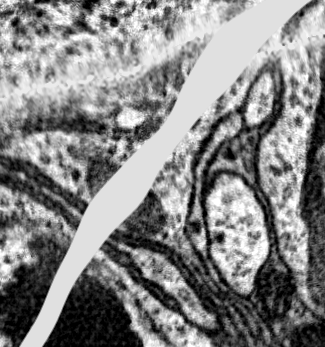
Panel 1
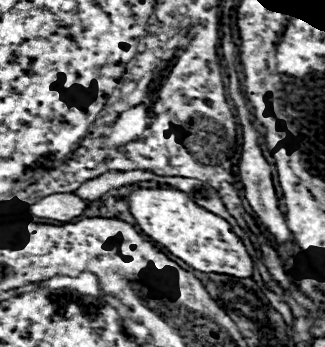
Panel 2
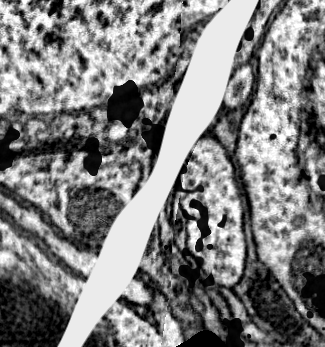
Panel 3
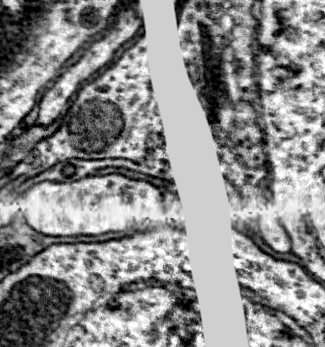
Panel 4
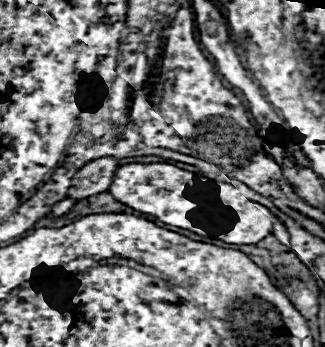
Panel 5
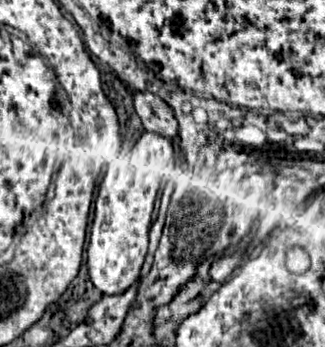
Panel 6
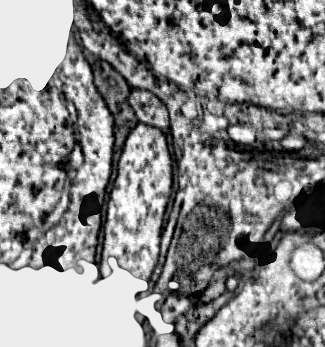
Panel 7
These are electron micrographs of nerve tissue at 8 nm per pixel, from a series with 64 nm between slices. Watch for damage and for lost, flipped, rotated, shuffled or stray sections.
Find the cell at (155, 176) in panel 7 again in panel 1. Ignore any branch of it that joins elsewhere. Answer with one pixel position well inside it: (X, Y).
(240, 246)

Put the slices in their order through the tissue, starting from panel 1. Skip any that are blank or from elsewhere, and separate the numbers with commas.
1, 2, 3, 4, 5, 6, 7

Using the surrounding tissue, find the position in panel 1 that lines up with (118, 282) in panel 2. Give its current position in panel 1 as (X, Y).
(317, 194)

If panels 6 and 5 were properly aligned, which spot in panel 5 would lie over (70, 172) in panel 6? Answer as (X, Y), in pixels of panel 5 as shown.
(148, 248)

